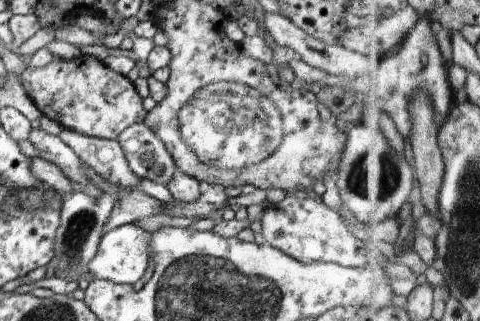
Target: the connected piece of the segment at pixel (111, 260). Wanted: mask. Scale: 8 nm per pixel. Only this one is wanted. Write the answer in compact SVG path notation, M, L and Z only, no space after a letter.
M135 223L110 229L103 234L99 242L98 252L89 264L89 271L96 279L106 279L118 284L136 284L146 272L148 266L148 246L151 234L138 227Z

